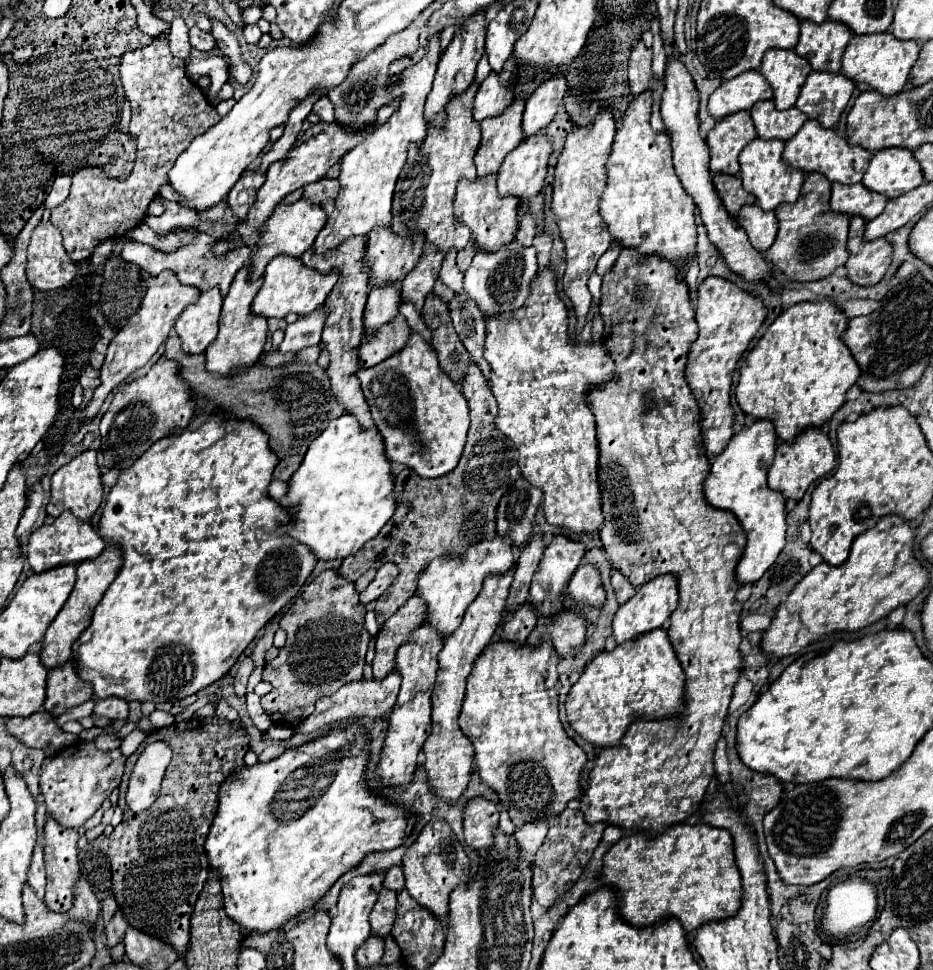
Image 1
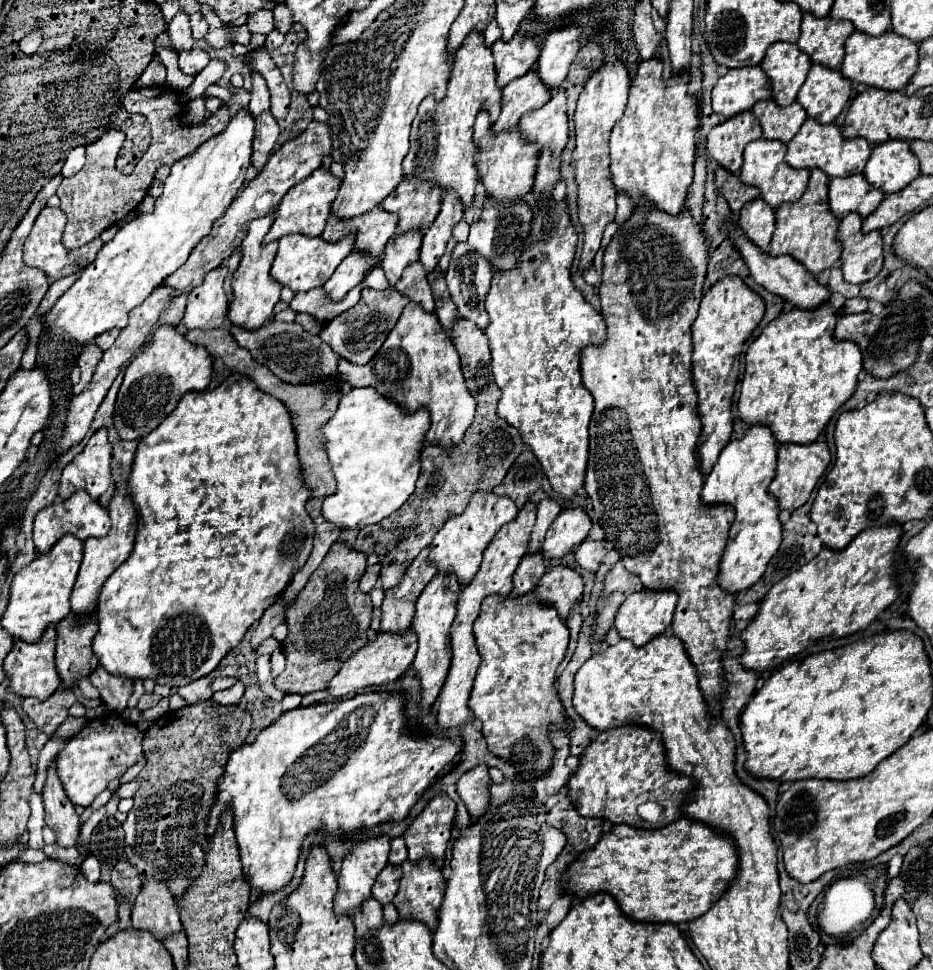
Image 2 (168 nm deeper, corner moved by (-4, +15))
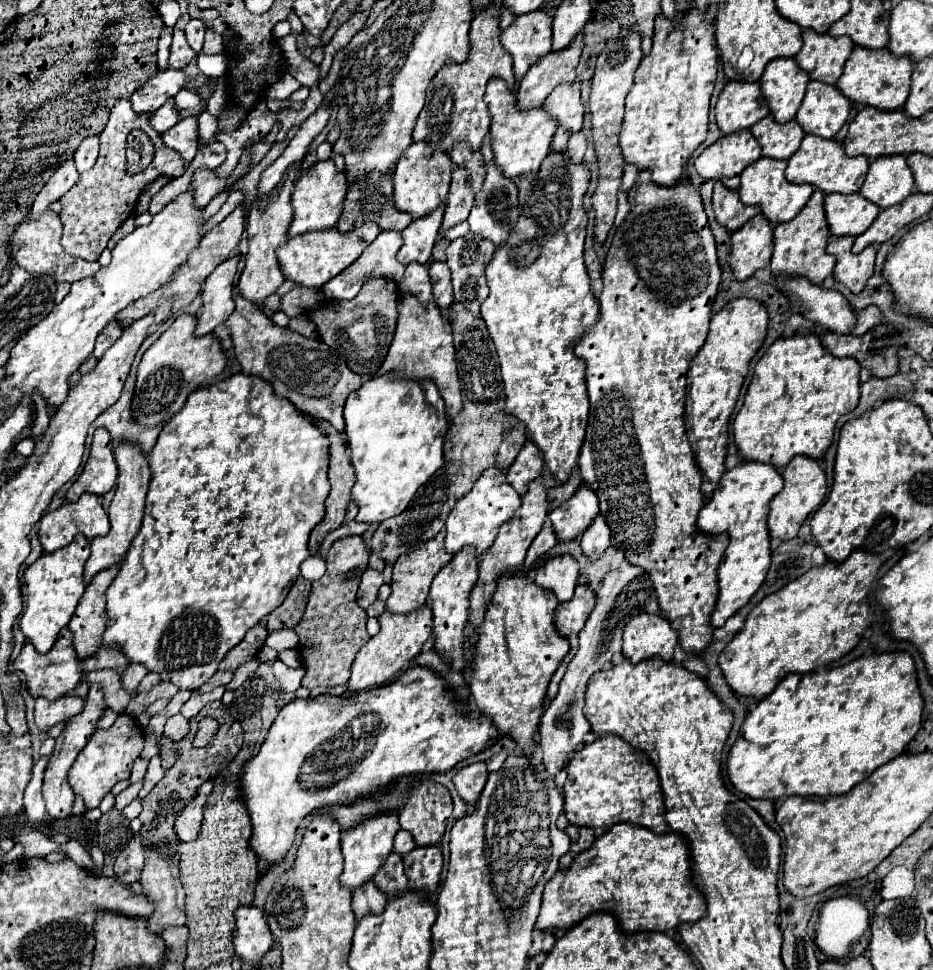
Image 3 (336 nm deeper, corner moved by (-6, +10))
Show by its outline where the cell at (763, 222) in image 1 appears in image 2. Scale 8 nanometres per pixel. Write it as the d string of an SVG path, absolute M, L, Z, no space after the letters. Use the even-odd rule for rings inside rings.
M762 199L750 201L740 211L738 227L742 229L746 239L752 241L754 245L758 245L762 251L766 251L770 245L774 225L776 225L774 209L770 205L766 205Z

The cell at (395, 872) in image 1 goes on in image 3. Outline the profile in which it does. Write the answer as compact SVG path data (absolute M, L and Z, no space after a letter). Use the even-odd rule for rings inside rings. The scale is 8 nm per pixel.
M398 830L396 838L394 838L394 852L398 856L406 856L410 850L414 850L414 840L406 830Z

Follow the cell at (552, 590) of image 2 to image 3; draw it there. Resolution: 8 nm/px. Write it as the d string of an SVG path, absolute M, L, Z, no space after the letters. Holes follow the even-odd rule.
M568 554L550 558L536 570L534 582L552 590L558 602L566 602L574 596L574 588L578 584L578 564Z

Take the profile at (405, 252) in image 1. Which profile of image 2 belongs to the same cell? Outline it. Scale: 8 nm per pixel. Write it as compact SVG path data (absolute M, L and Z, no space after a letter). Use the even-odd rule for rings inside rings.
M404 177L402 183L382 201L382 207L400 217L398 231L426 229L438 217L442 203L440 185L434 181L420 181Z

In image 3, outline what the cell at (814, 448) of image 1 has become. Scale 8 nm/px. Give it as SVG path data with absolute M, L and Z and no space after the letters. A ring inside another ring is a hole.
M794 456L786 464L782 476L784 476L784 488L770 502L768 528L772 538L790 540L798 534L798 528L802 526L806 516L822 504L822 500L826 498L828 486L826 486L826 472L820 468L820 464L814 458L808 458L808 456Z

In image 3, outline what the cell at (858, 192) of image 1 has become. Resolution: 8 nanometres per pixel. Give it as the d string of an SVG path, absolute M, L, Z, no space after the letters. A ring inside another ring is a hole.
M860 192L854 194L826 194L824 198L826 218L830 232L834 236L858 236L868 230L868 226L880 214L880 208L870 200L862 198Z

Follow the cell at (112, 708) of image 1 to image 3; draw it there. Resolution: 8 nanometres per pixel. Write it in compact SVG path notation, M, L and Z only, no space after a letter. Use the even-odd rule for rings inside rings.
M100 646L100 650L92 658L82 662L82 670L90 672L90 670L96 670L96 666L112 668L112 670L116 670L122 676L124 670L128 668L128 660L114 646Z

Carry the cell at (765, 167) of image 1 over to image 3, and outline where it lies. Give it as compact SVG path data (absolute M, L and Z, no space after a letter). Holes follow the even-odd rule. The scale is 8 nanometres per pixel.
M762 156L762 158L758 158L758 162L752 162L742 172L742 184L738 188L740 200L744 204L758 204L762 208L762 214L772 224L788 222L790 218L794 218L806 206L810 194L814 192L814 186L798 186L792 182L786 182L784 170L786 170L786 160L774 160L774 158Z

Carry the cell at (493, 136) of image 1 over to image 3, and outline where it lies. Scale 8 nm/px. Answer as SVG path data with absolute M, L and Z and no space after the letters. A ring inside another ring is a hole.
M582 34L562 52L546 54L540 58L518 84L516 106L522 110L538 108L548 94L562 82L576 80L576 64L582 52Z

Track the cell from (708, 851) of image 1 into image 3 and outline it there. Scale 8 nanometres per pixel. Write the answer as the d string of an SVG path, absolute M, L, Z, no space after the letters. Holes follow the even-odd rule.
M616 824L606 834L602 834L590 850L584 850L574 858L568 870L558 870L554 878L544 888L542 908L538 916L538 928L542 930L568 930L592 912L610 912L626 934L632 932L668 932L686 922L698 922L706 916L706 896L694 882L692 858L688 852L688 842L682 834L666 832L654 834L644 826Z

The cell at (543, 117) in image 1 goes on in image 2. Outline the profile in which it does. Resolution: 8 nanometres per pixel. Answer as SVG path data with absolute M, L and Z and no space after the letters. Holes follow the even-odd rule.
M568 23L554 27L544 41L542 55L538 59L538 73L542 81L554 91L556 87L562 87L568 67L578 53L578 37L578 23Z

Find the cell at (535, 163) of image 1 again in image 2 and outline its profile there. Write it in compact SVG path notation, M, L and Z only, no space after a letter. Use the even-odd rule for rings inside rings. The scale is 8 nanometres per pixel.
M560 89L544 107L526 113L518 123L522 135L526 135L540 149L552 149L558 157L568 143L568 115L566 115L566 91ZM550 139L550 143L546 141Z

